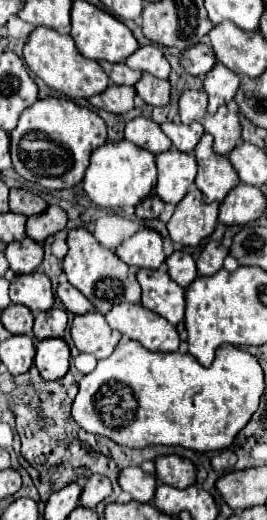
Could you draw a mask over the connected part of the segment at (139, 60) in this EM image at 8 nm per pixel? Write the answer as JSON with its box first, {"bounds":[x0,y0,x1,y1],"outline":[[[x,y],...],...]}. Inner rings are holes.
{"bounds":[127,44,171,80],"outline":[[[155,44],[143,46],[137,52],[133,52],[133,56],[127,60],[127,66],[135,68],[135,70],[141,70],[141,72],[149,72],[149,74],[153,74],[157,78],[163,78],[163,80],[167,80],[169,72],[171,72],[169,62],[165,60],[161,48],[155,46]]]}

